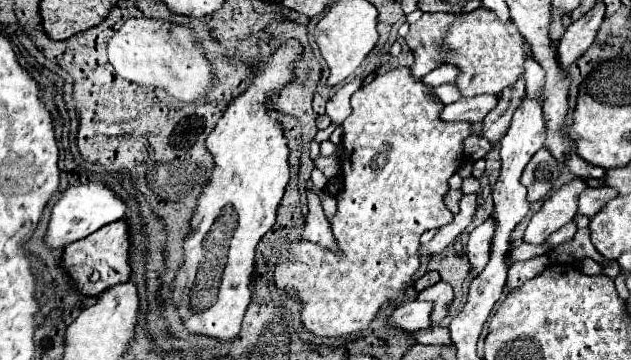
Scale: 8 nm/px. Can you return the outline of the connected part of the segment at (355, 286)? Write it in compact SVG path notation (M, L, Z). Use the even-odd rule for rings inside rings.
M407 67L391 69L385 75L379 75L371 83L363 85L357 93L353 93L351 107L353 107L353 113L341 125L343 127L343 151L339 155L339 163L341 163L341 175L343 175L343 189L337 195L337 213L329 219L333 237L335 237L335 241L339 245L337 255L335 255L335 251L321 249L321 245L311 243L311 241L291 241L289 243L289 251L281 253L277 263L275 263L275 287L281 293L285 293L289 297L297 297L301 301L301 325L303 325L303 329L309 331L311 335L331 337L331 339L337 339L337 337L343 337L343 335L351 335L351 333L359 333L359 331L367 329L369 323L377 317L377 313L381 309L397 307L401 301L405 301L405 297L407 297L405 295L405 287L409 285L413 273L421 265L421 255L419 255L421 243L419 243L419 237L427 229L435 229L435 227L441 227L441 225L447 225L447 223L453 221L453 213L445 207L443 197L449 191L449 185L447 185L449 177L453 173L457 173L457 169L465 163L461 143L463 143L465 137L471 135L471 125L467 125L465 121L461 121L461 123L443 123L439 119L439 113L441 113L443 105L431 95L431 89L427 85L423 85L419 79L411 77Z

